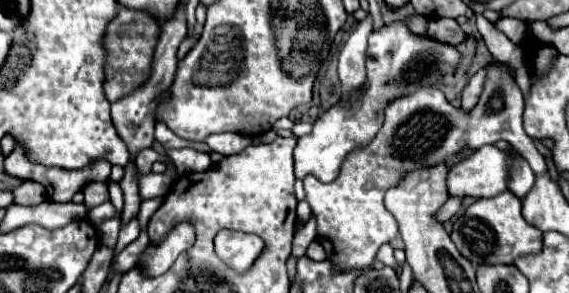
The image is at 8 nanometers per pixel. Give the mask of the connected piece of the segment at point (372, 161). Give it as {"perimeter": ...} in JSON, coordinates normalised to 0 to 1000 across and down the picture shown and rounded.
{"perimeter":[[[873,218],[856,225],[849,321],[824,396],[810,369],[796,369],[779,314],[761,294],[740,294],[740,307],[684,348],[673,375],[673,430],[659,471],[606,539],[589,621],[568,628],[550,601],[533,614],[540,689],[557,751],[557,826],[571,846],[575,887],[592,928],[652,915],[663,853],[701,799],[694,744],[687,744],[684,717],[673,703],[673,662],[684,635],[694,635],[712,587],[729,573],[761,567],[772,546],[786,546],[786,532],[803,532],[817,505],[838,512],[852,491],[888,478],[926,539],[940,594],[961,587],[958,539],[923,457],[916,396],[919,321],[898,253]]]}

